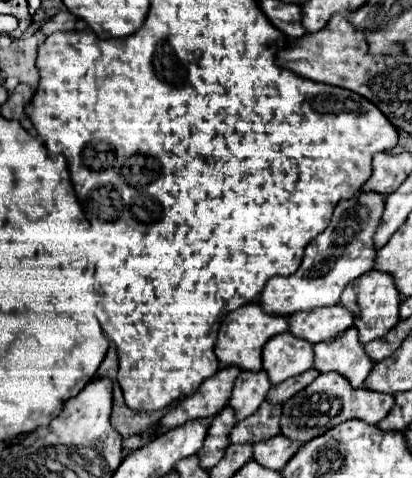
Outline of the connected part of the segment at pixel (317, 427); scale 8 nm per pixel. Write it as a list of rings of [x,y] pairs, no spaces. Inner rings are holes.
[[[336,372],[320,374],[310,386],[306,386],[302,392],[298,392],[292,400],[284,402],[282,416],[280,416],[280,434],[288,440],[298,442],[310,442],[316,436],[322,436],[324,432],[332,430],[334,426],[346,422],[346,420],[362,420],[366,424],[378,424],[394,406],[394,396],[386,396],[382,392],[370,392],[366,388],[350,388],[344,376],[338,376]]]

